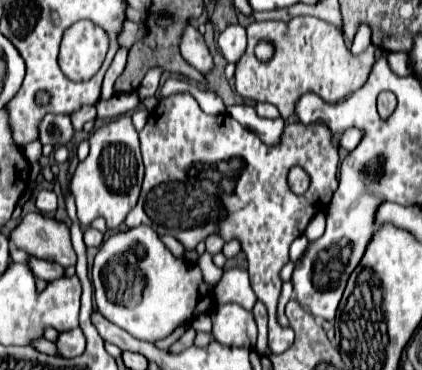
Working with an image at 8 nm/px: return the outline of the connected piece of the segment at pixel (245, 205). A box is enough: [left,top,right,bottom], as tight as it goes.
[125,92,339,352]

